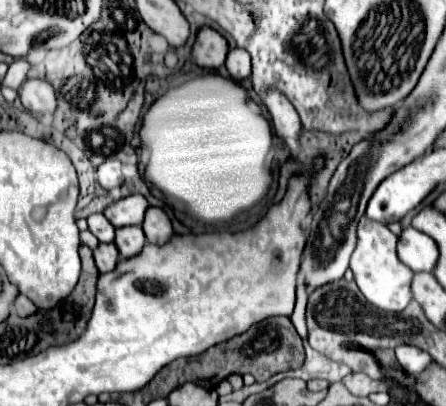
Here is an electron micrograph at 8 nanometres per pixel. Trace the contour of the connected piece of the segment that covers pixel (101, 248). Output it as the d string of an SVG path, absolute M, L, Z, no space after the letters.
M98 244L94 250L94 260L96 260L96 266L100 272L114 270L118 258L120 258L120 254L114 244Z

